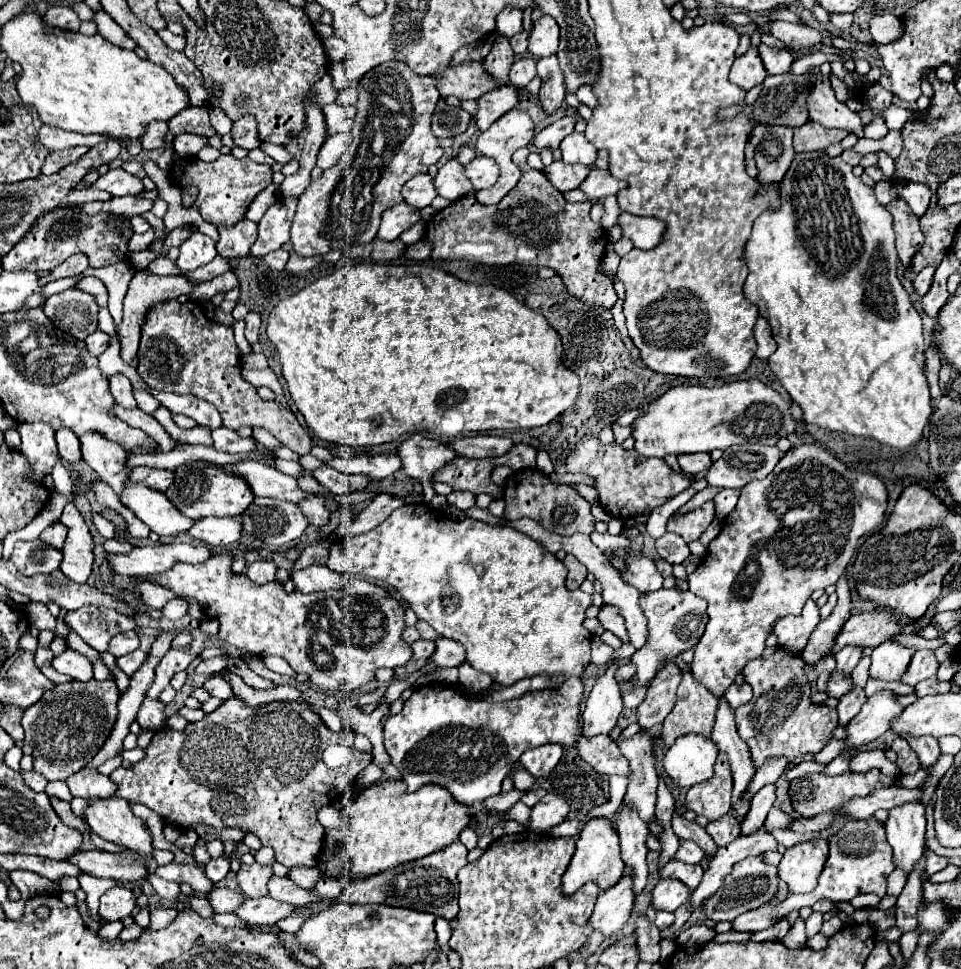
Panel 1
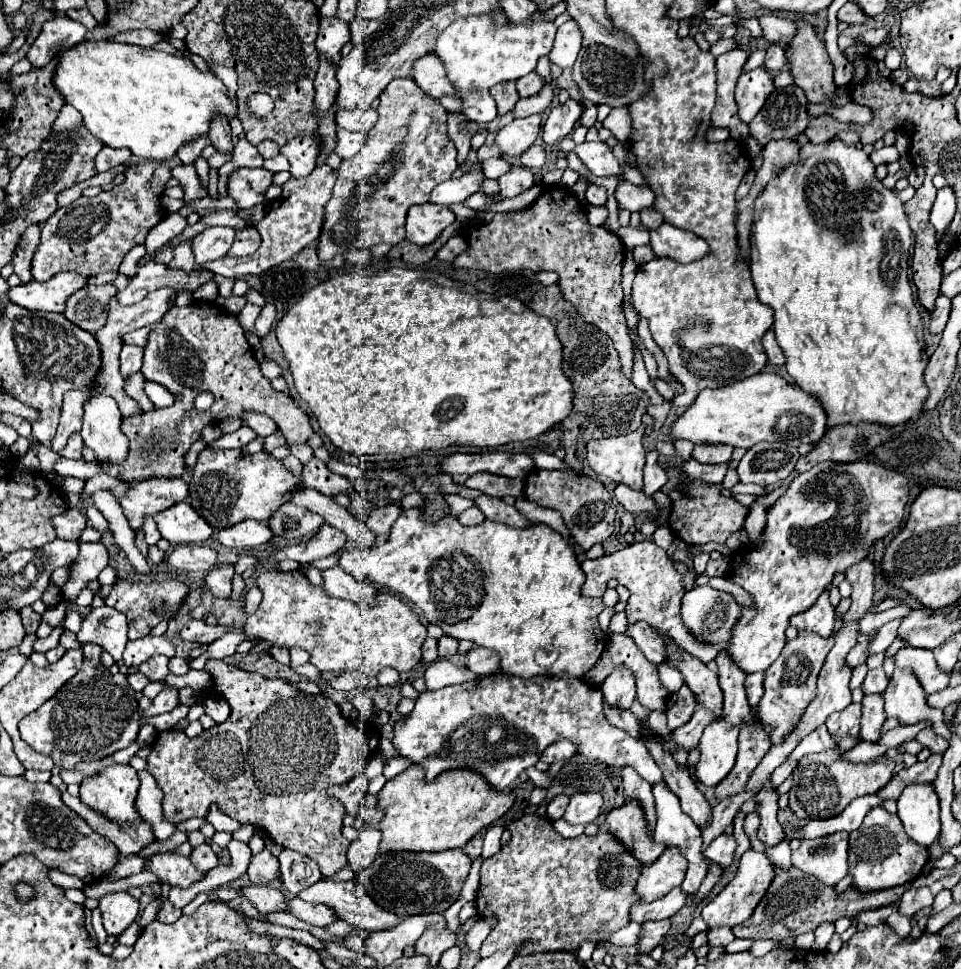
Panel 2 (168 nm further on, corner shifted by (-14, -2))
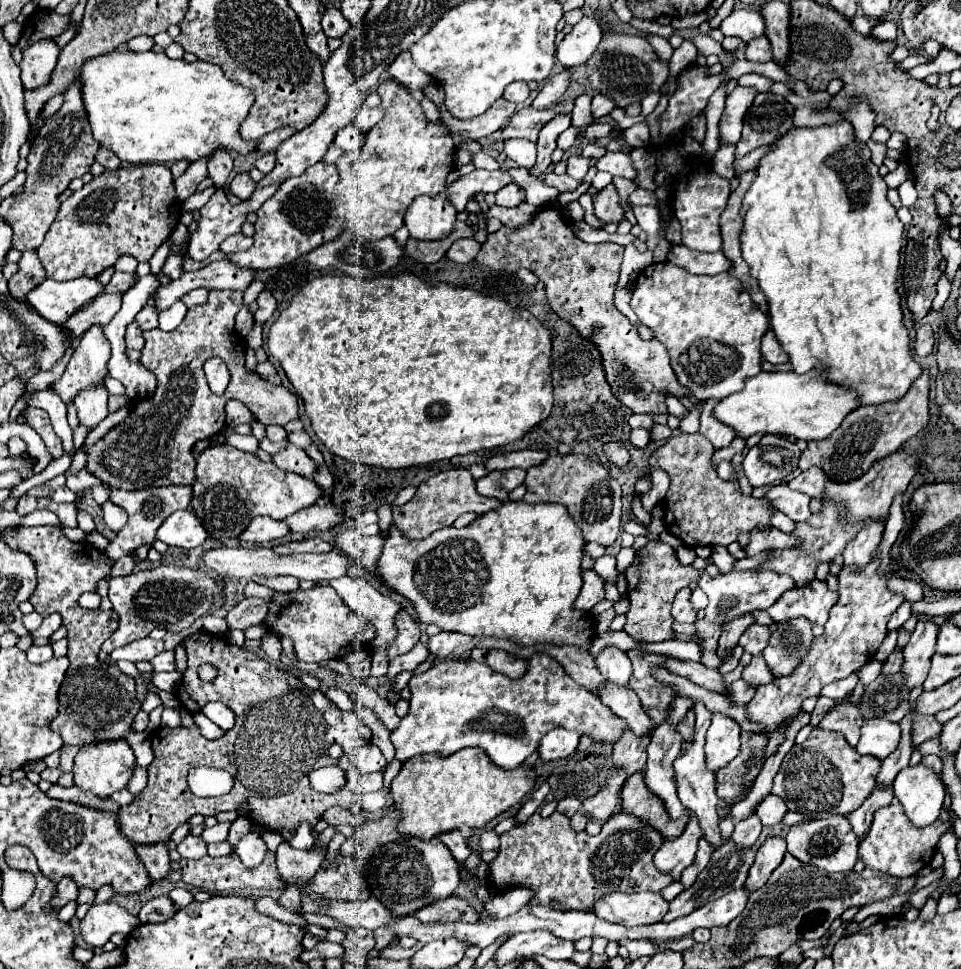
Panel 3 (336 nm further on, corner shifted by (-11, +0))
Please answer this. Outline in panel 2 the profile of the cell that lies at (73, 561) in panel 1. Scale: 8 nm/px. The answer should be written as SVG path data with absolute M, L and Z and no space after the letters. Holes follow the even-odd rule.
M81 543L79 555L71 565L71 577L63 587L63 595L71 601L77 599L79 591L85 589L91 581L97 579L97 575L107 567L109 555L105 545L99 543Z

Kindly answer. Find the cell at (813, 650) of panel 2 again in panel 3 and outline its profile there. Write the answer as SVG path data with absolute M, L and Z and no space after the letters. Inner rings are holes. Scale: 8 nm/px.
M788 619L778 621L778 629L770 635L770 641L764 649L764 659L772 667L774 677L784 677L800 663L800 657L808 651L812 643L812 625L808 619Z

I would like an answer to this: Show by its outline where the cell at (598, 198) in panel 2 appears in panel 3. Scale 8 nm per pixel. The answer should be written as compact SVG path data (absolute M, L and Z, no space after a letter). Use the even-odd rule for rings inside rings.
M608 185L606 189L598 191L594 195L594 211L596 211L596 217L604 223L620 223L624 219L624 211L620 209L620 197L616 193L616 187L614 185Z

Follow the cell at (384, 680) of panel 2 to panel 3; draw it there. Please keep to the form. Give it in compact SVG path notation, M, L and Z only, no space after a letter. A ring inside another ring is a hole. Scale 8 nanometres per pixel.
M344 575L344 577L338 577L330 583L330 587L340 595L340 599L356 613L356 615L362 615L364 619L368 619L374 629L376 629L376 637L372 641L373 649L371 654L371 675L374 677L382 677L386 675L388 671L388 645L396 639L396 625L394 625L394 617L396 613L400 611L400 605L396 601L392 601L390 597L382 595L378 589L374 589L368 581L360 581L360 579L354 579L350 575Z

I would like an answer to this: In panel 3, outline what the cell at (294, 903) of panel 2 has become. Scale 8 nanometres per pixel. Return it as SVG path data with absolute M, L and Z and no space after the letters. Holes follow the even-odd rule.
M370 897L366 901L354 901L354 903L346 901L346 903L328 905L326 913L328 913L328 917L332 917L348 927L362 925L370 931L388 925L388 921L392 919L392 911L374 897Z

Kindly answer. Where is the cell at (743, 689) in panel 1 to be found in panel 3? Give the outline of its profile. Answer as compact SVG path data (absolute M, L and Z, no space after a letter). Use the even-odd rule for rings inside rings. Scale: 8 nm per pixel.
M762 655L752 657L750 665L744 667L742 677L744 677L744 681L748 681L748 683L752 683L752 685L764 685L764 683L768 683L768 681L774 679L772 669L766 665L766 661L764 661Z

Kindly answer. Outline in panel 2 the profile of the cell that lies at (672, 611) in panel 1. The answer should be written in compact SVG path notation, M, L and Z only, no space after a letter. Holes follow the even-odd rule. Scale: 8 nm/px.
M709 585L695 587L687 591L681 599L681 621L687 627L687 631L701 643L721 647L727 645L727 639L731 637L731 627L735 625L737 619L739 619L739 605L735 603L735 599L729 593L711 589Z

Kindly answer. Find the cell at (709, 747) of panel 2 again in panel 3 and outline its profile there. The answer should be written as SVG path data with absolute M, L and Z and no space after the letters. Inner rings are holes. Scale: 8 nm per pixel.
M716 713L712 717L712 723L706 733L706 763L712 771L722 769L728 765L740 749L740 725L722 715Z

